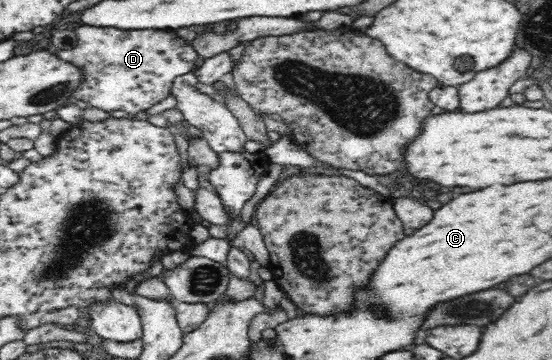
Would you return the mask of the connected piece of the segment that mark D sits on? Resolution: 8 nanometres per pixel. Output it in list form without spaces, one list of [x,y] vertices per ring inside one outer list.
[[[82,25],[76,29],[76,35],[78,35],[78,45],[69,50],[56,50],[55,54],[61,61],[66,61],[80,69],[82,79],[80,79],[80,85],[72,91],[72,96],[85,101],[90,108],[96,107],[107,112],[125,111],[133,116],[166,99],[171,95],[174,80],[195,69],[196,50],[190,43],[181,39],[175,30],[120,31],[120,29],[108,29],[108,27],[98,29],[98,27]]]

